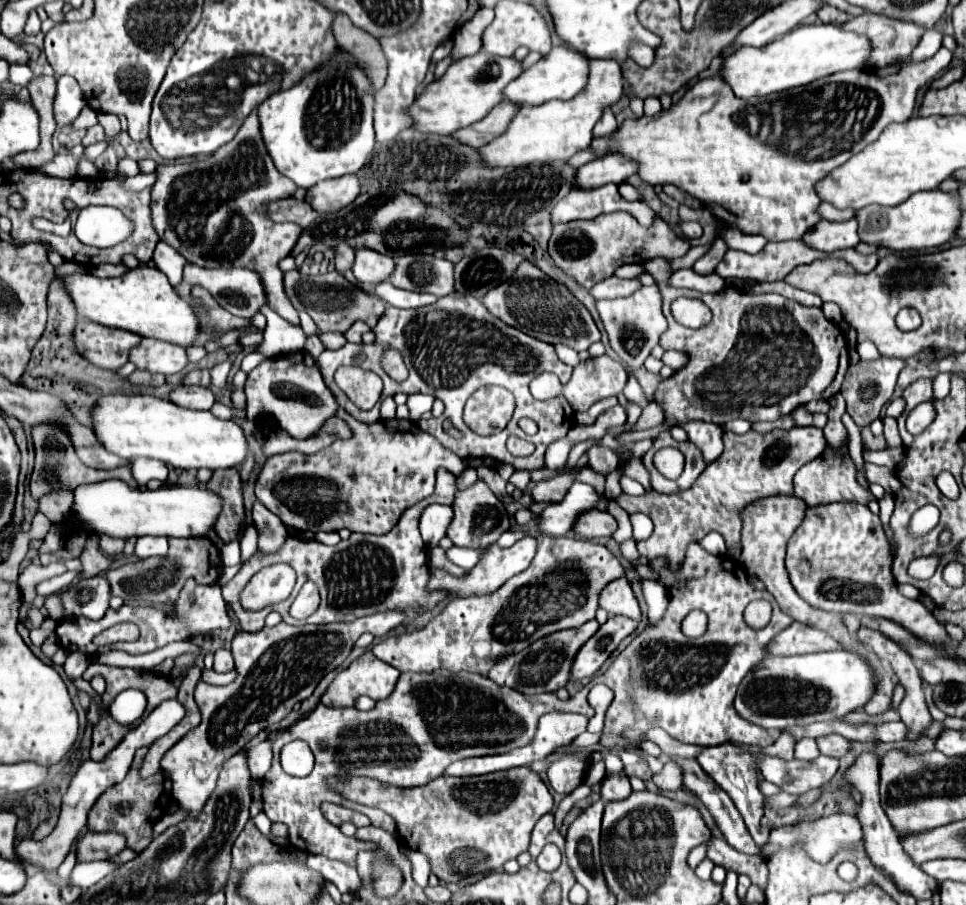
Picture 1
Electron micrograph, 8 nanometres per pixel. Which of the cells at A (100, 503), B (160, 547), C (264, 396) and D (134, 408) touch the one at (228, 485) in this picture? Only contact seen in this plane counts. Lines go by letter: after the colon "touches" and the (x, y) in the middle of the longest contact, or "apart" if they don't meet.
A: touches (218, 499)
B: apart
C: apart
D: touches (224, 468)

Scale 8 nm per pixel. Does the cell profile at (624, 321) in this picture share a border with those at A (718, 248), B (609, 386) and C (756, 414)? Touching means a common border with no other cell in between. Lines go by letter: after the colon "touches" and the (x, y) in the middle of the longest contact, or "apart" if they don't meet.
A: apart
B: touches (622, 363)
C: touches (662, 308)

